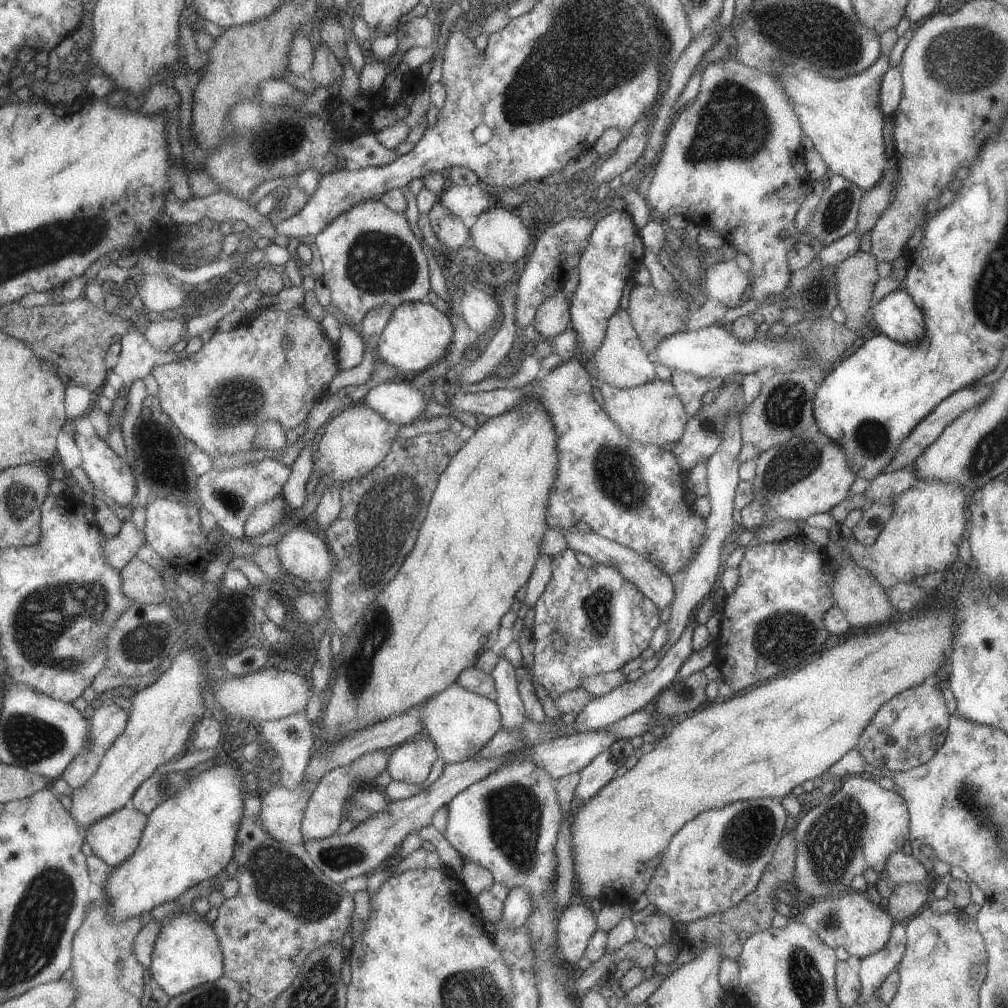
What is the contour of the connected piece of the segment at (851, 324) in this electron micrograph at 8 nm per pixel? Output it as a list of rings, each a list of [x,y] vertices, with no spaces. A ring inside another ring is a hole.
[[[860,250],[836,264],[834,277],[836,278],[838,305],[846,316],[844,325],[851,330],[860,330],[868,321],[873,303],[871,302],[872,292],[875,283],[879,280],[875,269],[877,264],[878,262],[870,252],[866,253]]]

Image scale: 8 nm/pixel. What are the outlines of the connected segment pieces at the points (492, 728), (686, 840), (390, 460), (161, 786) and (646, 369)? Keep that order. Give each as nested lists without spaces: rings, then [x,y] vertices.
[[[456,682],[415,706],[412,712],[420,717],[444,764],[473,758],[500,730],[501,717],[495,701],[469,692]]]
[[[775,798],[735,801],[719,810],[700,812],[671,837],[661,855],[659,866],[647,883],[644,894],[648,902],[653,904],[657,912],[667,915],[673,923],[683,924],[735,906],[757,886],[783,834],[786,816],[780,800]]]
[[[445,429],[434,433],[421,433],[415,435],[412,438],[397,437],[391,445],[389,452],[369,471],[361,478],[344,482],[340,488],[340,511],[337,518],[324,530],[325,542],[327,546],[334,552],[336,558],[336,566],[334,567],[334,573],[328,578],[326,583],[326,591],[328,598],[328,612],[327,616],[336,624],[336,627],[345,636],[354,626],[355,622],[359,620],[367,608],[369,603],[372,603],[377,595],[386,587],[386,584],[397,574],[401,563],[404,558],[409,554],[409,551],[413,548],[415,539],[422,520],[426,514],[426,508],[428,507],[432,492],[435,490],[439,475],[445,470],[448,465],[449,459],[453,453],[463,446],[463,440],[457,433],[453,433],[451,429]]]
[[[197,769],[156,772],[137,790],[132,802],[135,808],[150,815],[160,804],[179,794],[192,783]]]
[[[622,305],[610,317],[606,326],[605,338],[592,358],[596,370],[595,378],[611,386],[628,389],[653,382],[657,377],[654,362],[643,350],[637,333],[631,324],[627,308]]]

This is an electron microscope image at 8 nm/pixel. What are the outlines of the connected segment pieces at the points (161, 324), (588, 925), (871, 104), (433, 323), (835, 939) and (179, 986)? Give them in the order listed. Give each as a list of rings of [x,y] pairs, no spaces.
[[[167,315],[160,318],[156,322],[152,322],[145,334],[148,342],[160,351],[167,351],[181,342],[181,340],[187,340],[189,334],[187,334],[187,322],[183,318],[174,318]]]
[[[567,904],[560,914],[557,933],[558,949],[564,960],[572,964],[583,957],[596,929],[595,912],[585,905]]]
[[[880,54],[871,66],[840,79],[829,78],[809,69],[783,69],[782,73],[775,76],[777,82],[784,87],[799,119],[802,134],[811,140],[812,148],[834,175],[846,178],[862,191],[869,190],[881,178],[886,161],[882,137],[884,116],[878,106],[878,92],[882,76],[889,68],[887,60],[887,57]]]
[[[428,301],[402,302],[394,307],[391,318],[378,336],[377,358],[388,362],[401,375],[425,370],[427,366],[444,359],[452,343],[453,329],[446,312],[438,310]]]
[[[847,890],[843,895],[833,896],[831,900],[815,902],[803,912],[801,922],[807,925],[832,949],[842,946],[849,955],[859,959],[880,951],[890,937],[894,920],[878,906],[874,906],[865,892]]]
[[[179,901],[166,902],[153,910],[154,920],[162,924],[156,944],[151,970],[154,984],[170,998],[189,992],[202,984],[215,982],[224,974],[223,951],[214,923],[194,908],[184,909]]]

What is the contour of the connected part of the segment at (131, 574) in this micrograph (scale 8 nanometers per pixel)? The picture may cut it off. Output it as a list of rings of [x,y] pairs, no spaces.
[[[135,557],[122,570],[124,591],[134,601],[156,605],[172,598],[160,571]]]

